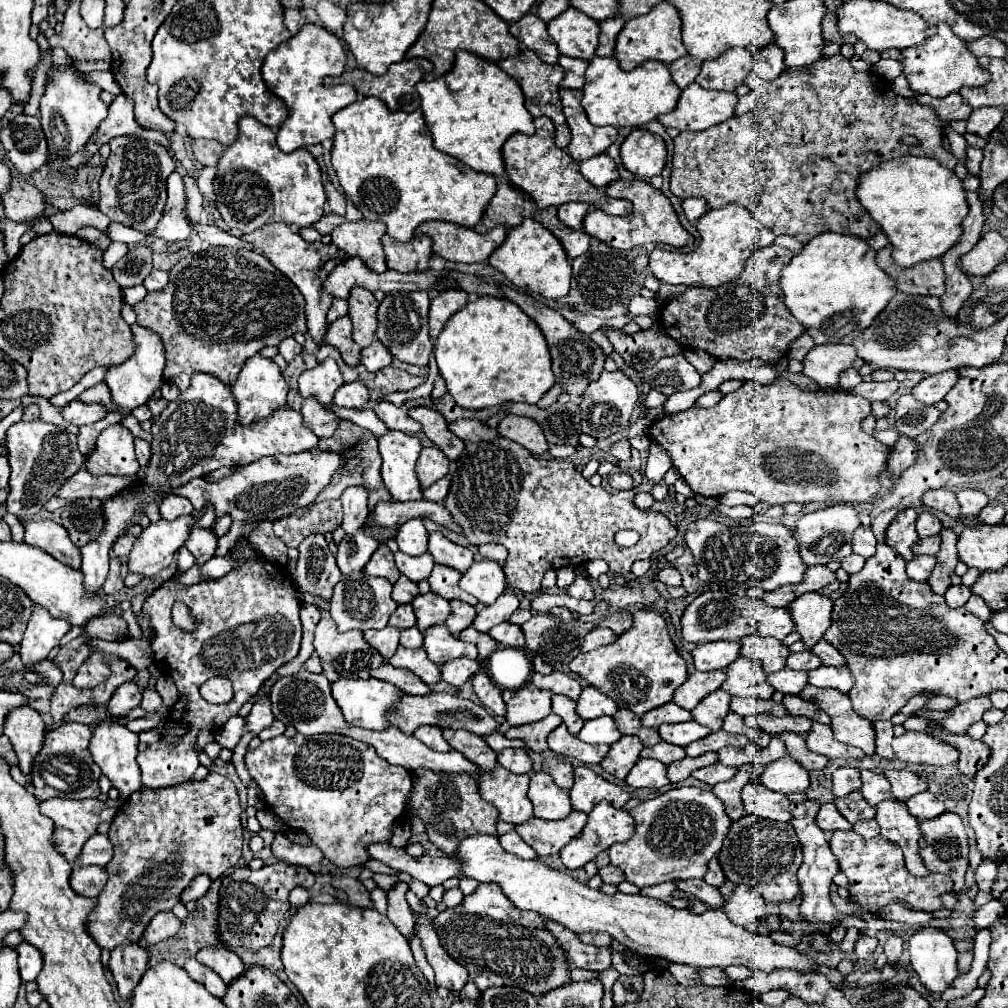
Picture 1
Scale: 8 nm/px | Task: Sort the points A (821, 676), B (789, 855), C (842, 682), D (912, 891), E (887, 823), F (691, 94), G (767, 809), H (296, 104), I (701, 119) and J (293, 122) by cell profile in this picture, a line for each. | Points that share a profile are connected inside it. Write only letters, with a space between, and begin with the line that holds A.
A C
B
D
E
F I
G
H J

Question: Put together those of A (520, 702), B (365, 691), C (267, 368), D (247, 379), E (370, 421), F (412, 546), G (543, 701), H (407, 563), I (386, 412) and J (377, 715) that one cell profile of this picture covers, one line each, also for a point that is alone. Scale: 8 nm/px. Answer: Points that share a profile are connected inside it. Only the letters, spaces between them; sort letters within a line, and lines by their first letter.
A G
B J
C D
E
F
H
I

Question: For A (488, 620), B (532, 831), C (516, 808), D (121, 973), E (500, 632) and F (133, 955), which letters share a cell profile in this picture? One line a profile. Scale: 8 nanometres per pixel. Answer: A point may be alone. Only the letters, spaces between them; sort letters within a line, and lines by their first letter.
A
B
C
D F
E

